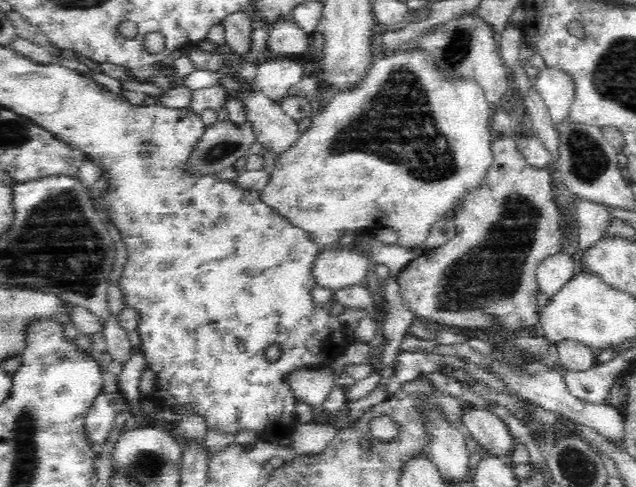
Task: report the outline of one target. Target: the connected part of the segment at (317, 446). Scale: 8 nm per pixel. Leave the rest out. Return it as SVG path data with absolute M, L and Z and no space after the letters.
M297 422L290 435L289 446L298 456L319 454L334 441L338 431L327 423Z

